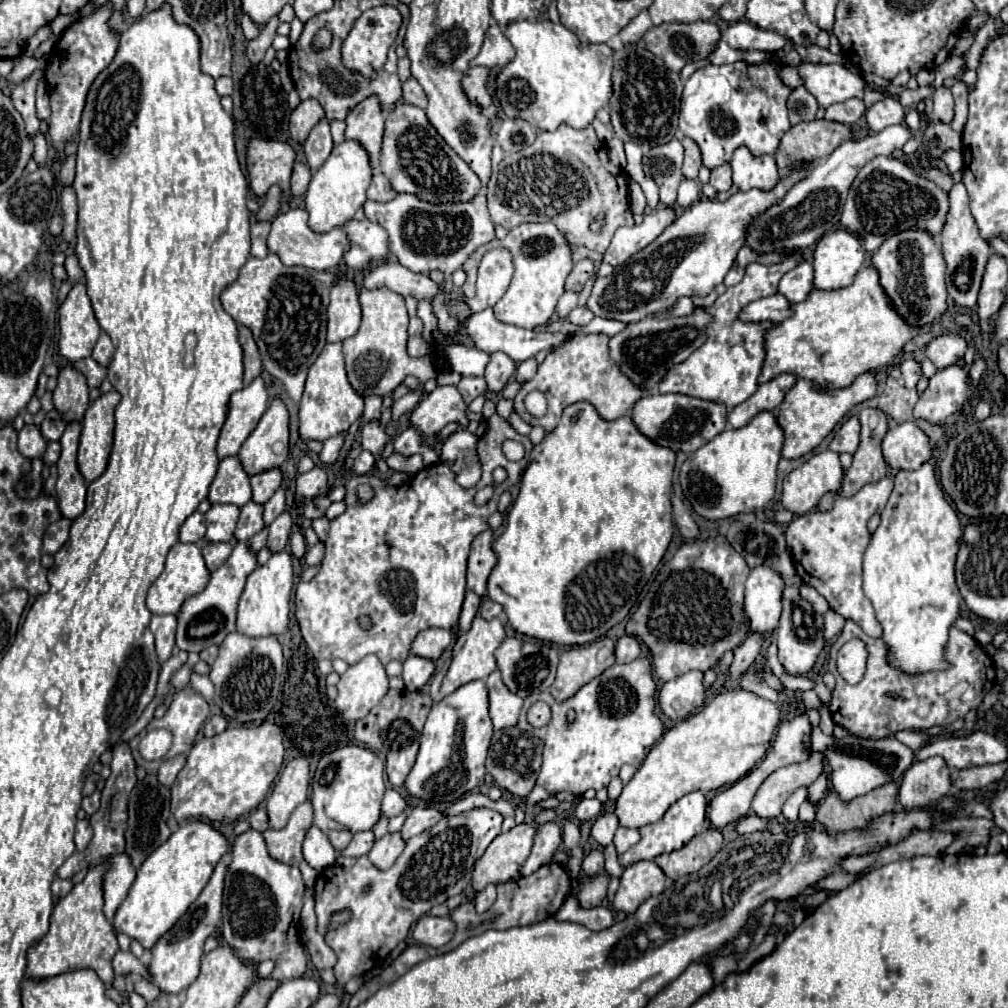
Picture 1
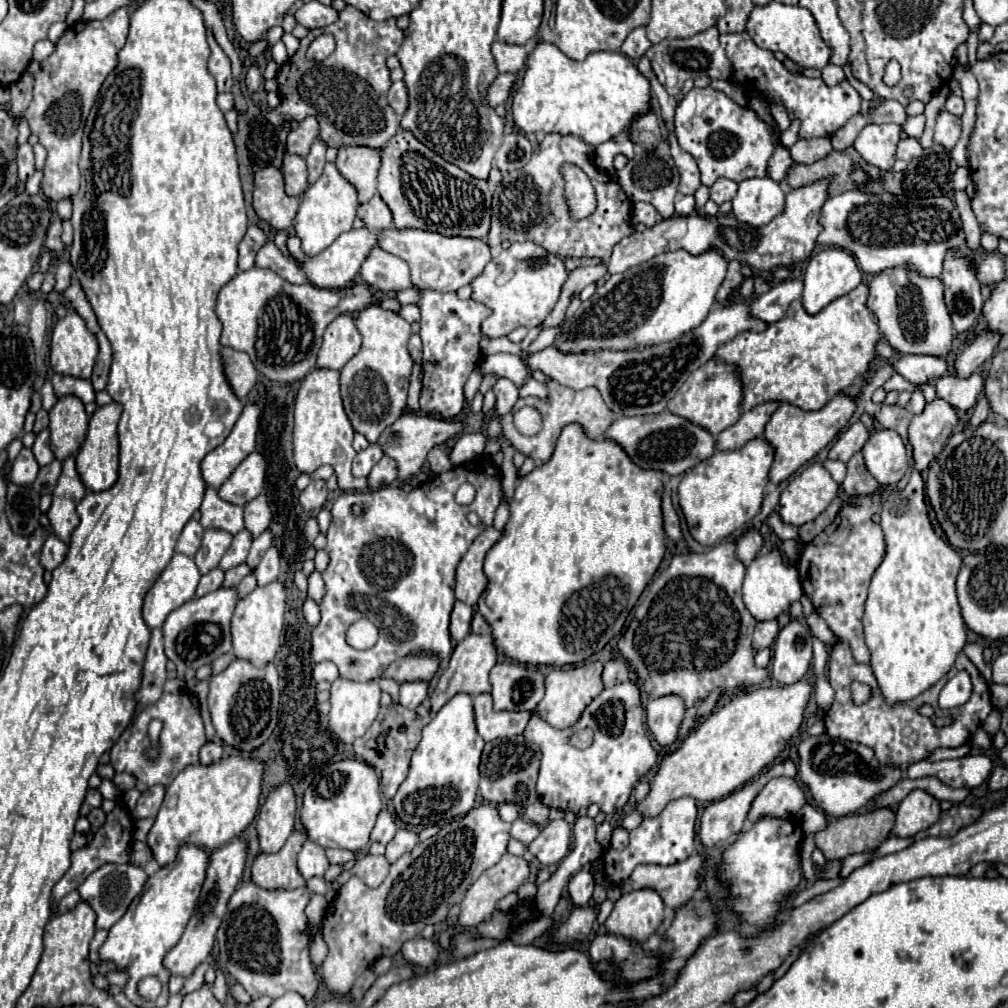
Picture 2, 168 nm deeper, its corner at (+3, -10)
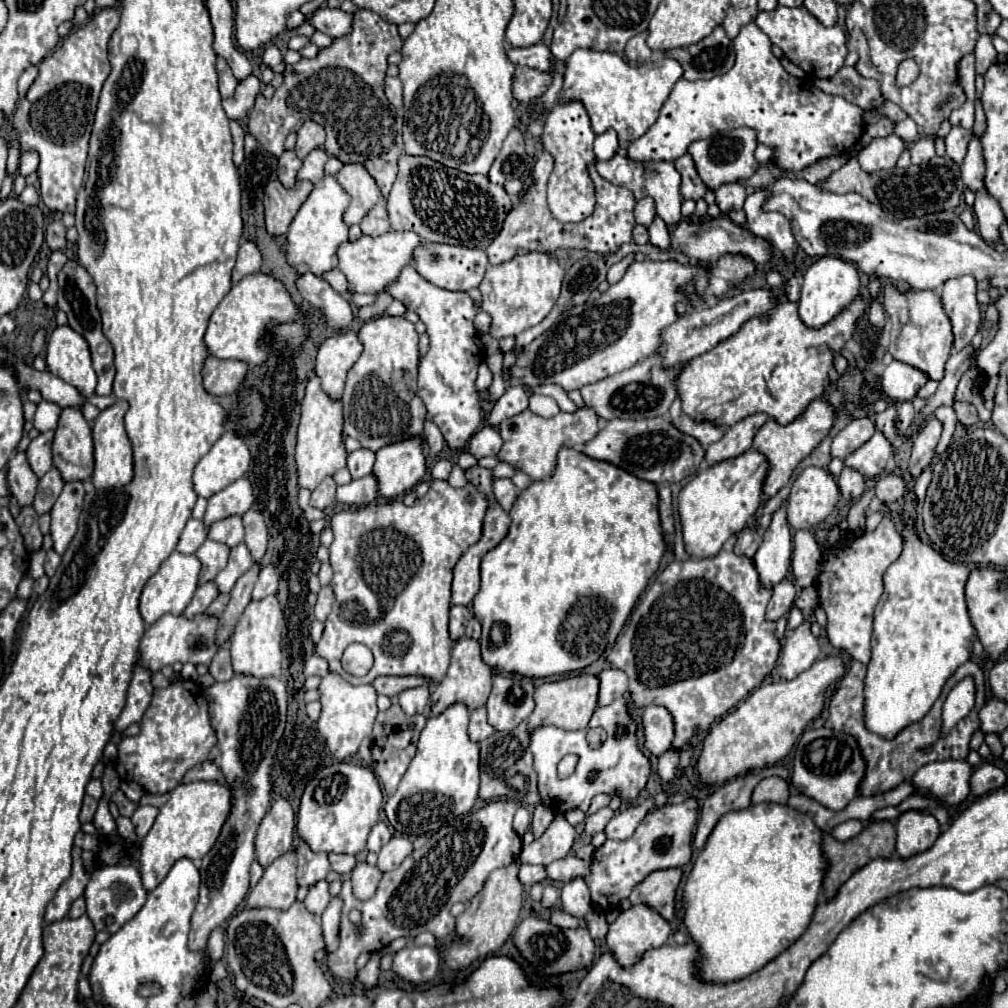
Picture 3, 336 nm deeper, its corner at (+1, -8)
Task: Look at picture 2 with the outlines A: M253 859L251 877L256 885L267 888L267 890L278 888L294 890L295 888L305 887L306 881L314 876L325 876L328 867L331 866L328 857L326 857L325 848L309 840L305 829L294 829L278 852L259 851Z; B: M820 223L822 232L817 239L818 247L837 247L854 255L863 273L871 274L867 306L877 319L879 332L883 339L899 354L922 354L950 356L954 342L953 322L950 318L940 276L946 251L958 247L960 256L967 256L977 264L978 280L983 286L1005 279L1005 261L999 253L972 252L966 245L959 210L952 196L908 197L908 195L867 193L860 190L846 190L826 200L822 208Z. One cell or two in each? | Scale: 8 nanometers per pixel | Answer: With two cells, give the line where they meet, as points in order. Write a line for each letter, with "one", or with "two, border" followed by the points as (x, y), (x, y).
A: two, border (308, 839), (301, 846), (296, 856), (296, 867), (306, 880)
B: two, border (873, 275), (885, 267), (910, 264), (924, 275), (939, 277)

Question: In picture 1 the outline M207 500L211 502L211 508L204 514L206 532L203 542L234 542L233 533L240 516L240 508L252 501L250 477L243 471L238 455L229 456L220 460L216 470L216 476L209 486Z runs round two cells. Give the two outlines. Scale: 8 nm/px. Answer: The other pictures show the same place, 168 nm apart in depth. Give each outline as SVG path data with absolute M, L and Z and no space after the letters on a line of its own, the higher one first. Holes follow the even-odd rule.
M238 455L220 460L206 498L211 505L231 504L239 509L252 501L250 477L243 471Z
M213 504L204 514L206 532L203 542L234 542L233 533L240 516L240 509L231 504Z

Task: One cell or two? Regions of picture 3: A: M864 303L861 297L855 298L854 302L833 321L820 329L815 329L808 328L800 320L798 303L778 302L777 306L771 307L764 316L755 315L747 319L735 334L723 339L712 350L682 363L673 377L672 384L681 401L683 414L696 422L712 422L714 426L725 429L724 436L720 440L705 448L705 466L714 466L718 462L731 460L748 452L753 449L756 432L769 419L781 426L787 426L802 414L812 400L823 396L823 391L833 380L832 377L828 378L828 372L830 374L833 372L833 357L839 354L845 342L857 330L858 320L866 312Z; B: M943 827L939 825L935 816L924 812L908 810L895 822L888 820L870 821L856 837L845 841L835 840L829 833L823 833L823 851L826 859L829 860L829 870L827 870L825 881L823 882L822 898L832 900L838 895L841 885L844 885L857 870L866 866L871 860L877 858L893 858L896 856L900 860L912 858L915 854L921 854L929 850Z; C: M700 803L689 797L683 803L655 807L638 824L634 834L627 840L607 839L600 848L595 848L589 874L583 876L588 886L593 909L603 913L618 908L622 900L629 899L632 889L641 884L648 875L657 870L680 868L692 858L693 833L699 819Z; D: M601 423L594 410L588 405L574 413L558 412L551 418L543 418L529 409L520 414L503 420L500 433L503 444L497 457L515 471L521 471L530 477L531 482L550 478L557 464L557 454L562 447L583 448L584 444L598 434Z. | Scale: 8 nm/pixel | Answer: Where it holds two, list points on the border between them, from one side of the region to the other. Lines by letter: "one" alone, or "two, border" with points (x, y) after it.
A: two, border (769, 418), (763, 412), (754, 413), (724, 428)
B: two, border (894, 822), (894, 829), (896, 831), (895, 855)
C: one
D: one

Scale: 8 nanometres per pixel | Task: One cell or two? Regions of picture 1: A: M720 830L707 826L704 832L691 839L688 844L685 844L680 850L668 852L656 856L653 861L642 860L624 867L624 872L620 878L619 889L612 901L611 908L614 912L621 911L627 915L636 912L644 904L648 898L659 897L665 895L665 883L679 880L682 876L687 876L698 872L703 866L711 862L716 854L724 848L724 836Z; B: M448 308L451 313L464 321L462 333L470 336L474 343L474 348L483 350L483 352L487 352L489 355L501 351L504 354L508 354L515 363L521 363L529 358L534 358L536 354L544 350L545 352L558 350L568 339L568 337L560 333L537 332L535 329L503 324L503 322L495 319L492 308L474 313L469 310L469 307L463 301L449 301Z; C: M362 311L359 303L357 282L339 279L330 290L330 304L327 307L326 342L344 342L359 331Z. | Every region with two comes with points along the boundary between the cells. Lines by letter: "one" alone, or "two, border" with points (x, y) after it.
A: two, border (651, 861), (662, 871), (669, 881)
B: one
C: one

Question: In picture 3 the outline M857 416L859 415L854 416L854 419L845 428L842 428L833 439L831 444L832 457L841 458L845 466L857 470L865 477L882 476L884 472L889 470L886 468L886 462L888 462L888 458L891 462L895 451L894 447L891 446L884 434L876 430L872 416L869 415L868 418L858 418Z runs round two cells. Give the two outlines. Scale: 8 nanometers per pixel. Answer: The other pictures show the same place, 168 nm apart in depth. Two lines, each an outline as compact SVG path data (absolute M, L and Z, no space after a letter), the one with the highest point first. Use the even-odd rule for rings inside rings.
M859 415L854 416L854 419L845 428L842 428L833 439L832 457L841 458L844 461L848 454L852 454L854 450L868 442L877 432L872 416L869 415L868 418L858 418L857 416Z
M877 431L868 442L854 450L852 454L848 454L844 458L844 464L850 469L857 470L865 477L882 476L884 472L889 470L886 468L886 462L888 462L888 458L891 462L894 451L890 441L884 434Z

